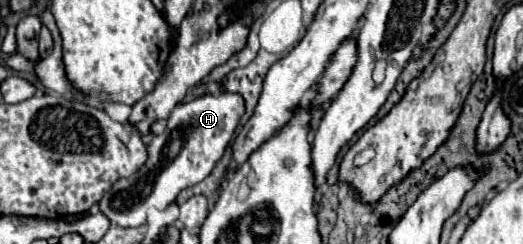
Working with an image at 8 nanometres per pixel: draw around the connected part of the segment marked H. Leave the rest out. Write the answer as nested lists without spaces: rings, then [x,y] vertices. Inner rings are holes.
[[[220,94],[220,96],[200,96],[172,110],[168,126],[162,134],[140,134],[146,144],[148,160],[130,178],[120,178],[100,200],[100,212],[108,216],[112,226],[136,228],[146,224],[146,212],[154,206],[166,210],[176,196],[198,182],[202,182],[214,168],[214,164],[224,154],[234,128],[244,114],[244,100],[240,94]],[[182,128],[182,148],[178,156],[168,156],[170,152],[170,132]]]

